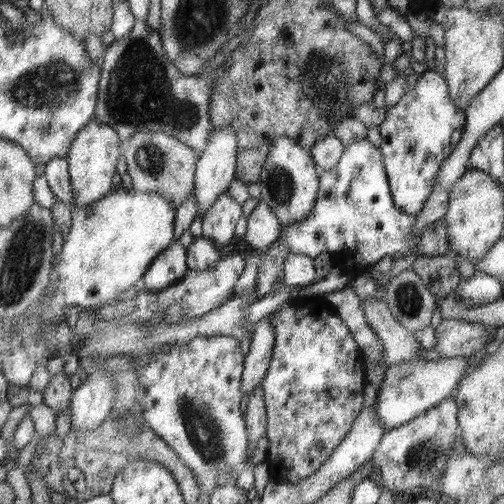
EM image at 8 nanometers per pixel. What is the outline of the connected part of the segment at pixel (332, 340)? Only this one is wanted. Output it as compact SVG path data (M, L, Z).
M306 295L296 302L283 305L271 318L274 326L273 360L263 382L268 413L269 440L265 462L277 480L297 484L313 476L340 447L353 424L364 411L365 372L363 350L358 345L347 323L338 315L338 309L325 296Z

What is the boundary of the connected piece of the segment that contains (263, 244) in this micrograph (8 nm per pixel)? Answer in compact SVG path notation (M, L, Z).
M261 200L247 218L244 240L254 250L269 250L282 236L282 224L276 212Z

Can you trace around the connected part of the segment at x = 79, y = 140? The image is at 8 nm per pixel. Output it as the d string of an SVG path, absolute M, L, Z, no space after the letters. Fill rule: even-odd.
M98 118L81 128L73 141L68 156L68 164L73 183L74 204L93 204L113 193L118 187L113 186L113 176L117 174L117 164L124 154L123 139L116 128Z

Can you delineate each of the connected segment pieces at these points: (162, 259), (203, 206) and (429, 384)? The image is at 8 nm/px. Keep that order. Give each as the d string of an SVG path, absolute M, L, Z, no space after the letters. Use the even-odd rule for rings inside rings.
M174 240L153 261L142 283L147 291L162 291L179 284L189 271L188 247Z
M226 124L222 128L212 129L212 139L199 154L196 168L196 190L194 193L196 196L198 216L203 217L217 200L219 200L219 197L229 190L231 182L235 180L238 162L237 149L237 135L230 124Z
M469 357L440 358L437 362L419 360L388 367L375 405L381 426L385 426L386 431L400 428L419 415L427 413L431 408L437 407L446 399L450 399L451 392L459 387L461 382L459 378L468 368L468 359Z

